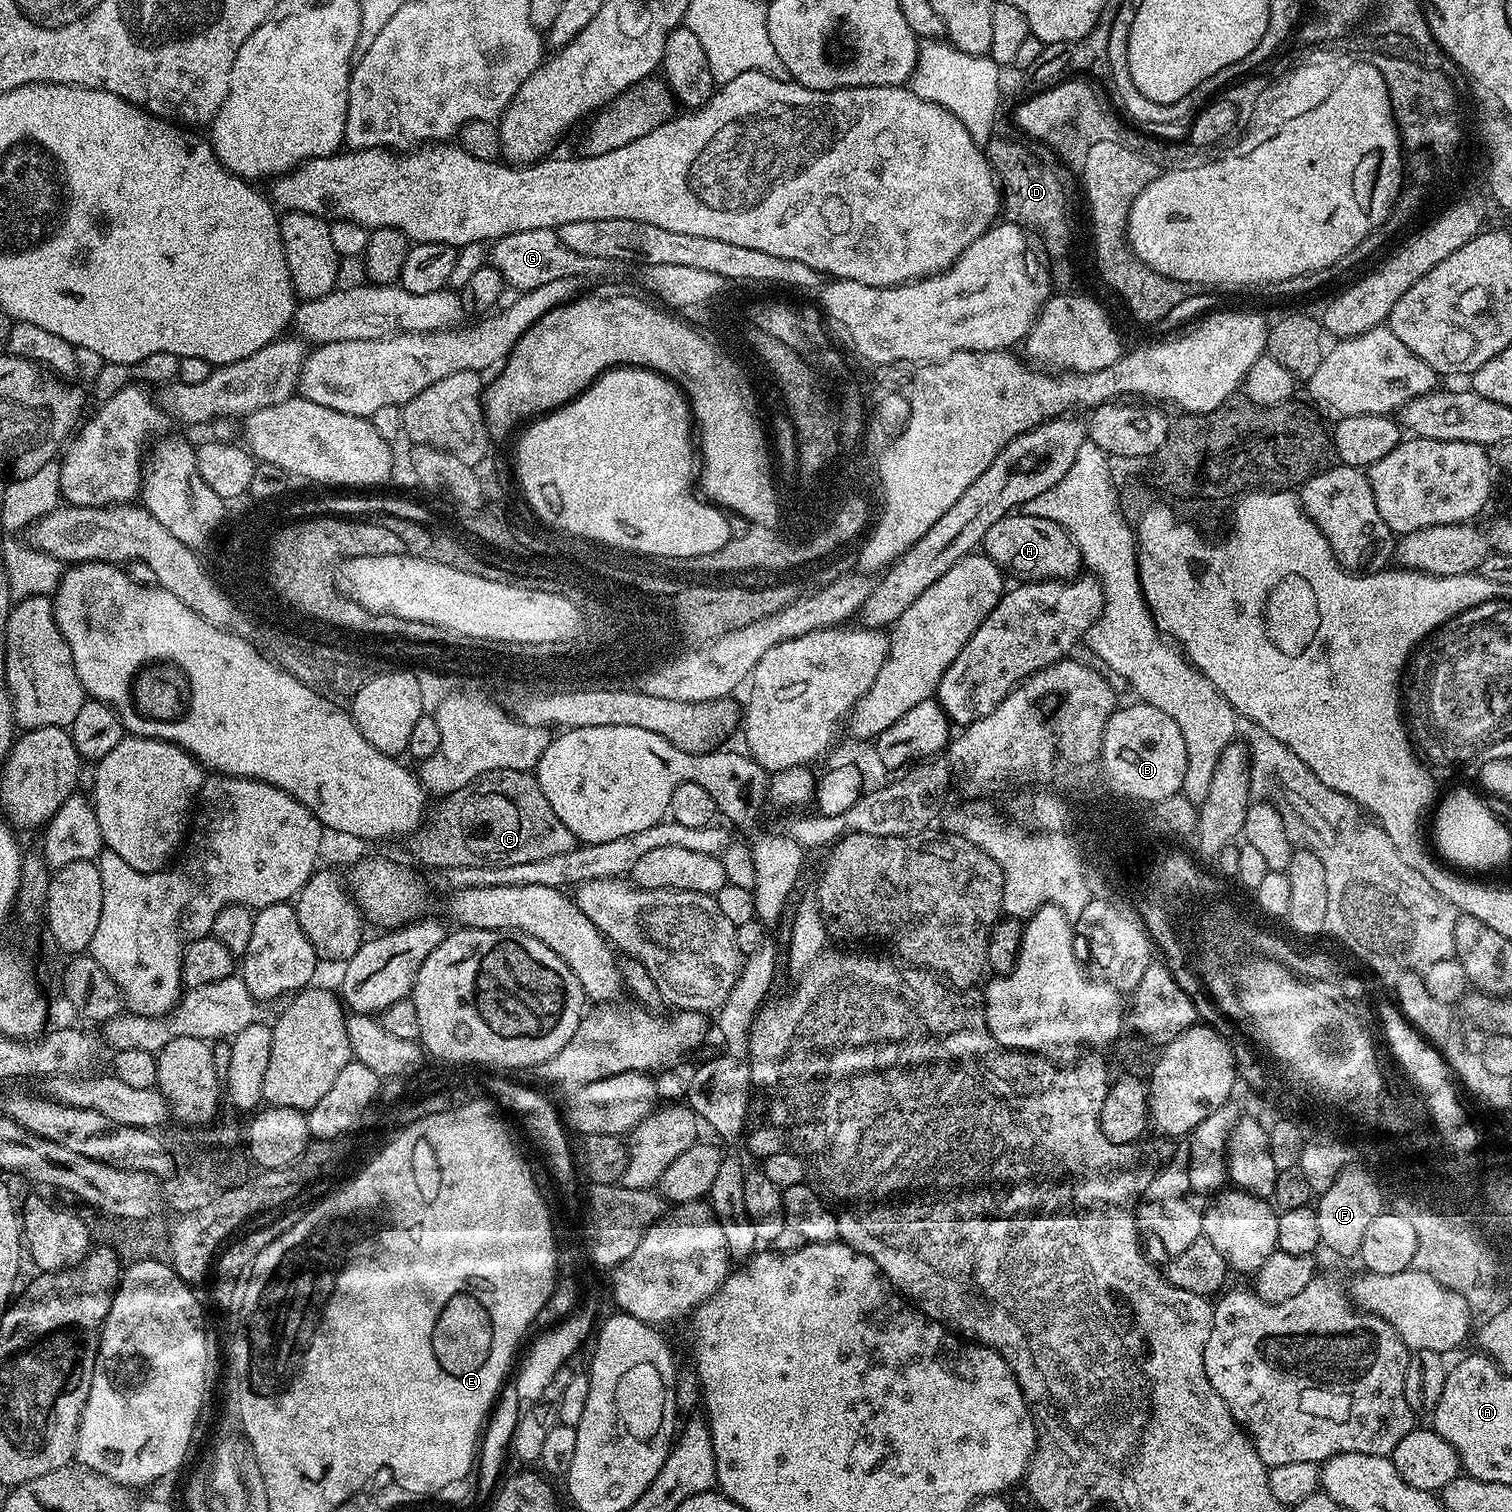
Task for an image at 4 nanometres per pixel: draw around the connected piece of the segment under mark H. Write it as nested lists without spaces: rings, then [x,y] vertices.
[[[1009,514],[1003,516],[990,530],[986,530],[984,543],[982,545],[983,555],[988,556],[1009,577],[1017,576],[1020,582],[1031,582],[1034,580],[1070,580],[1081,571],[1082,561],[1080,551],[1072,537],[1062,525],[1050,522],[1048,517],[1034,518],[1023,514]]]

